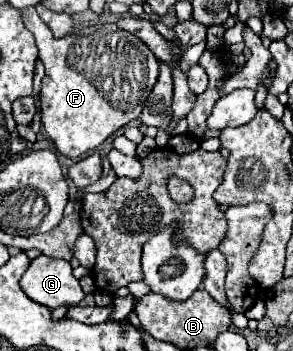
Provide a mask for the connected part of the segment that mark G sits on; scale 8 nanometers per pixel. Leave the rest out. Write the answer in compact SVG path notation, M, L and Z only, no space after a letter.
M40 255L30 263L20 285L32 301L48 307L50 311L62 305L74 307L86 297L80 281L72 275L70 263L46 255Z

